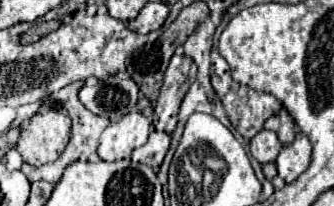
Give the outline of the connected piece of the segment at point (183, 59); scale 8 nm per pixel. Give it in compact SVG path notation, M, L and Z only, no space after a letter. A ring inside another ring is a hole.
M181 49L173 55L167 73L165 73L165 81L157 99L157 107L155 107L155 117L153 125L159 131L165 133L173 133L175 125L177 125L177 113L179 113L179 105L187 93L187 89L191 87L191 83L195 81L197 75L197 65L191 57L183 55Z

